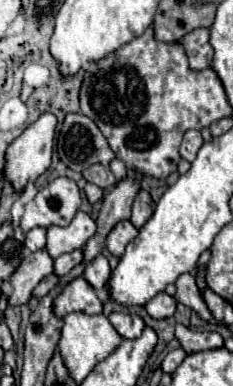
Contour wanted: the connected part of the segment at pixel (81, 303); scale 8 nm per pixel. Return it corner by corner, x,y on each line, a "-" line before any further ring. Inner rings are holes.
80,275
72,283
68,283
64,291
56,297
54,311
60,317
66,317
68,313
74,311
84,311
94,315
94,313
102,313
102,301
98,299
92,285
88,285
88,281

